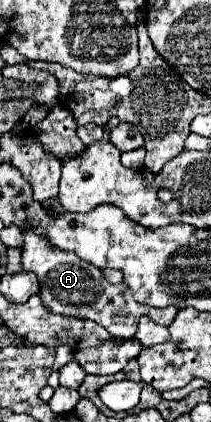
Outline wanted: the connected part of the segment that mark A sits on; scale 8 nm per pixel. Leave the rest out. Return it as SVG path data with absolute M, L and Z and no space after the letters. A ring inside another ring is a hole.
M33 230L23 232L23 254L21 254L21 264L23 270L29 270L37 274L39 284L41 284L41 302L57 314L63 316L75 316L75 318L89 318L97 324L101 324L111 336L115 338L133 338L137 330L139 316L151 316L157 324L169 326L177 314L177 308L167 306L167 308L153 308L145 306L133 300L131 290L125 284L109 284L105 282L101 268L77 258L71 252L63 252L59 248L53 248L49 240L43 236L37 236Z

